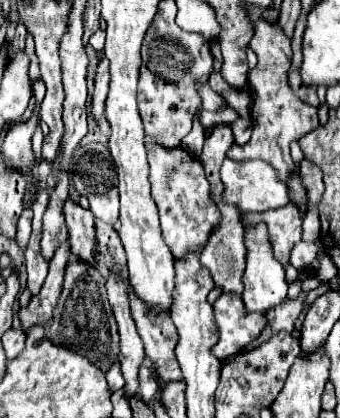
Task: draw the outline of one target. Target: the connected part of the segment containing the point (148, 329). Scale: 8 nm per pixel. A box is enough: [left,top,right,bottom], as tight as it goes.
[131,292,183,382]

